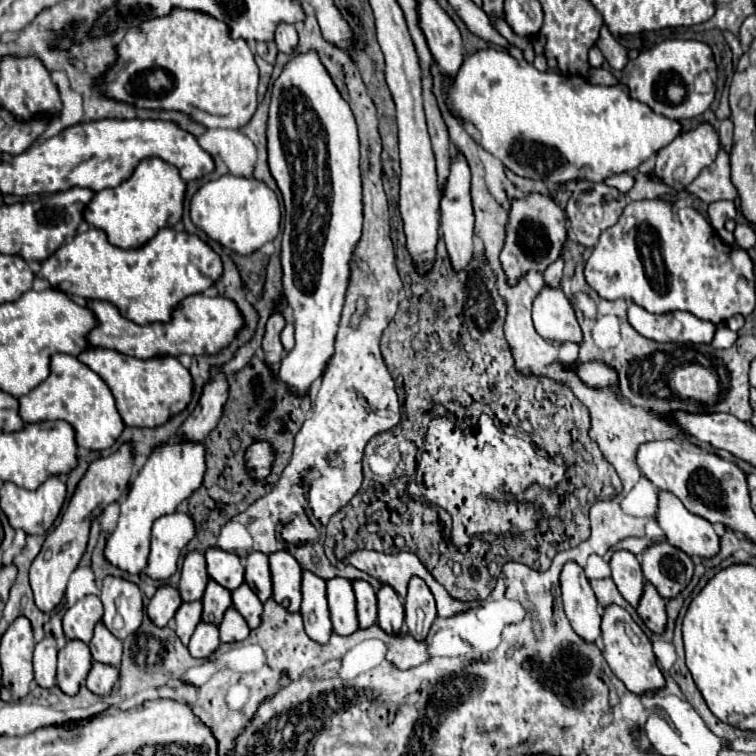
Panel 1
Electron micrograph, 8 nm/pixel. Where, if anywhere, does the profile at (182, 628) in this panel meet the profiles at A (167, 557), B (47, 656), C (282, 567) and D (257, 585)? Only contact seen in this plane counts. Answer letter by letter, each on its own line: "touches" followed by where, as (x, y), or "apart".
A: apart
B: apart
C: apart
D: apart

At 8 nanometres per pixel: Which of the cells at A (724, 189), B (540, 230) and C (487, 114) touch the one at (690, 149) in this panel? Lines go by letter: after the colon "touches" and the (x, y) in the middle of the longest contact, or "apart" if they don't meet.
A: touches (703, 169)
B: apart
C: touches (668, 144)

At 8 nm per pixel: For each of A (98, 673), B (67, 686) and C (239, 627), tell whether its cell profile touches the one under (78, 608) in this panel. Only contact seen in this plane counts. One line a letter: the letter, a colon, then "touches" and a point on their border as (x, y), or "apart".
A: apart
B: touches (79, 640)
C: apart

